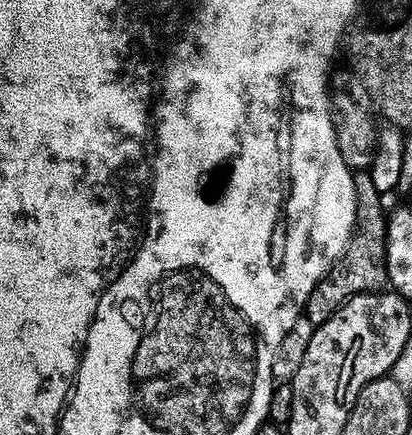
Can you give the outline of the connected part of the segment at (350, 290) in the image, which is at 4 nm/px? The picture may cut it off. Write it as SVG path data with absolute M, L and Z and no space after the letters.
M360 173L354 178L356 190L356 230L346 253L332 266L331 271L310 293L306 316L314 327L326 325L338 309L342 309L354 297L375 295L389 286L388 282L388 221L389 212L384 212L385 196L378 193L374 177L370 173Z

